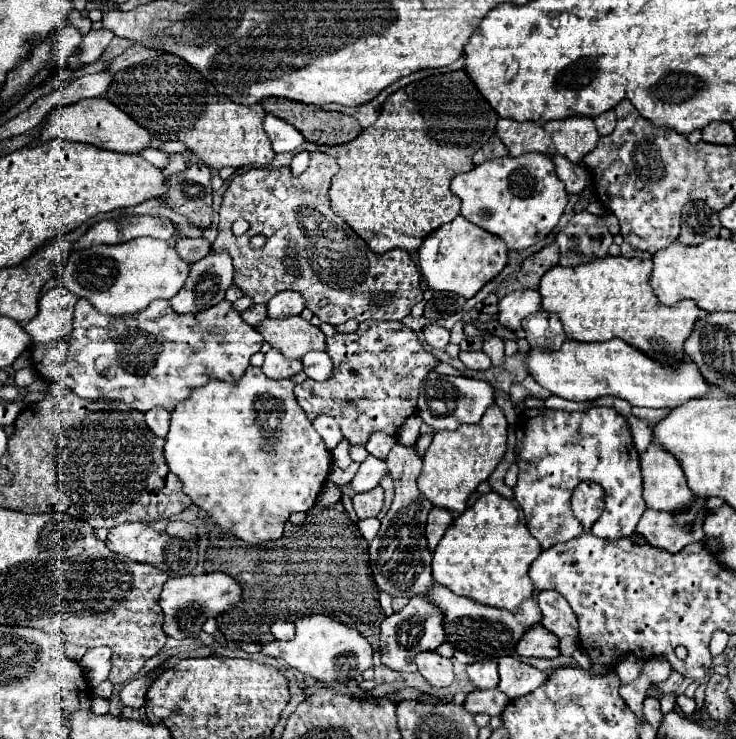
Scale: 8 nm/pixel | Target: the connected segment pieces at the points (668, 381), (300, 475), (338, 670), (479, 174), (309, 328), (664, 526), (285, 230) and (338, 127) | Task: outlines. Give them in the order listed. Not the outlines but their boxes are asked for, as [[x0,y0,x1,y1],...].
[[526,339,710,407],[164,367,332,545],[262,613,374,685],[450,153,568,251],[254,317,326,359],[636,495,708,553],[212,153,423,325],[262,97,362,145]]

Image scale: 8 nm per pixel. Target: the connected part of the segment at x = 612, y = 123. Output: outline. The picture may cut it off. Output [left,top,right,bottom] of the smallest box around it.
[594,111,616,137]

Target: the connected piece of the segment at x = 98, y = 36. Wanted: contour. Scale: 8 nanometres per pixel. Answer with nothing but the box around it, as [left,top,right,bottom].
[78,29,114,65]

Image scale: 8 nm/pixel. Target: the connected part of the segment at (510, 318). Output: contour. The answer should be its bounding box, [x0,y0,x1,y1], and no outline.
[498,289,542,331]

